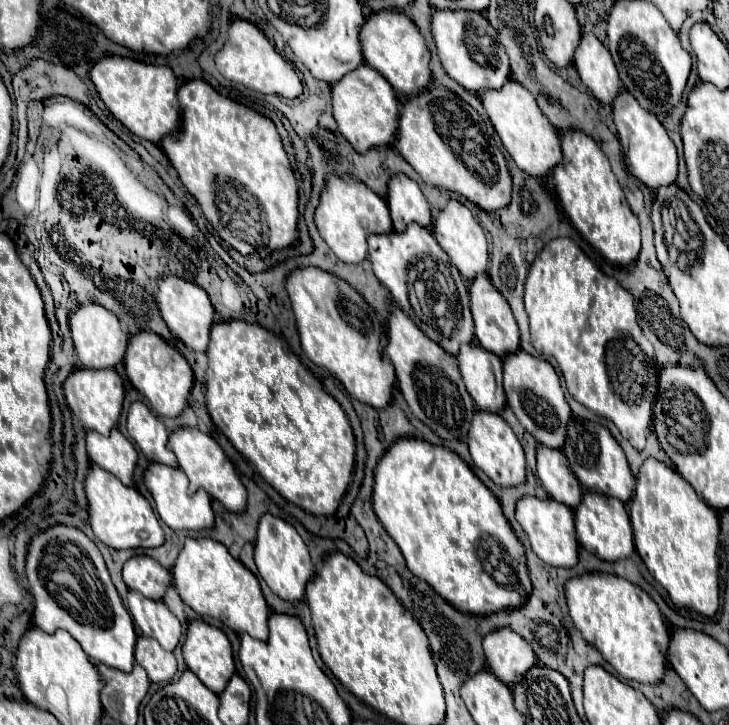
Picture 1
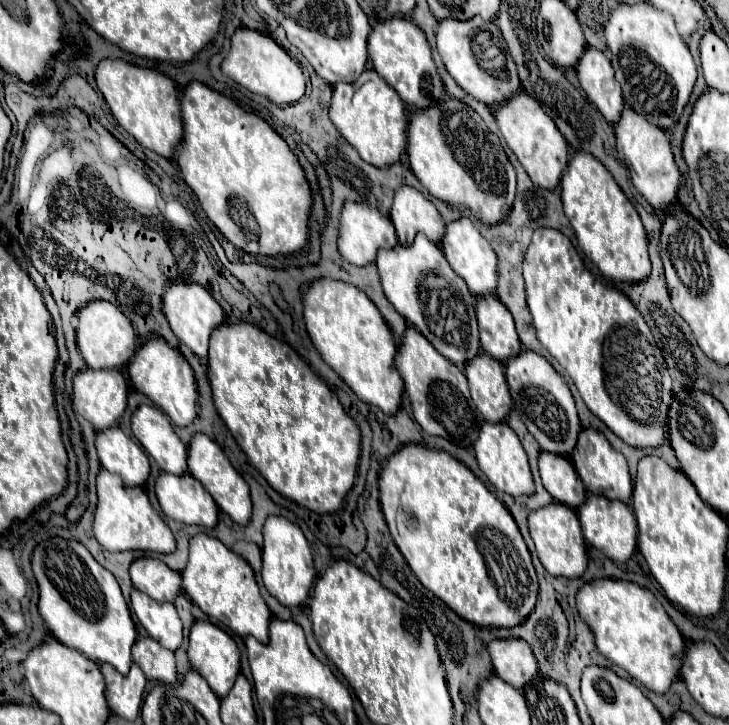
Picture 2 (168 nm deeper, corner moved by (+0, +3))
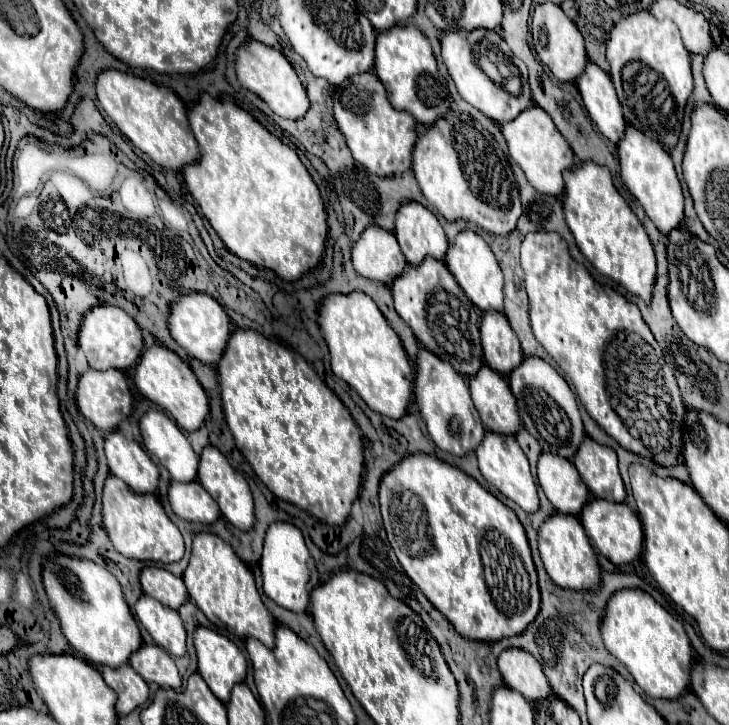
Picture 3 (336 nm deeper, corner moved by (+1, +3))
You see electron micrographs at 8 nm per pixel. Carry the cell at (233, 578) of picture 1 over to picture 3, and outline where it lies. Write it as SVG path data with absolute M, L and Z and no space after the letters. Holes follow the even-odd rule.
M198 533L194 537L192 557L182 579L186 583L190 599L214 625L224 623L238 637L254 637L266 647L274 647L276 621L264 607L254 577L246 567L246 563L242 563L242 559L238 559L232 547L218 535Z

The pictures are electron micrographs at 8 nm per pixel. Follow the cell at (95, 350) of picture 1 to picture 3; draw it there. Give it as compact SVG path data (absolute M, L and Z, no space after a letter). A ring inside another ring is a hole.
M98 305L84 315L80 335L78 335L78 345L80 349L84 349L92 369L112 369L112 367L128 369L138 361L144 349L142 335L136 321L126 311L112 305Z

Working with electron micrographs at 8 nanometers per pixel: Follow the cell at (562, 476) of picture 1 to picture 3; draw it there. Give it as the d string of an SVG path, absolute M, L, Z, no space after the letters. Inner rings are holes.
M540 455L538 481L548 501L560 513L578 515L588 501L588 487L582 483L576 467L558 455Z

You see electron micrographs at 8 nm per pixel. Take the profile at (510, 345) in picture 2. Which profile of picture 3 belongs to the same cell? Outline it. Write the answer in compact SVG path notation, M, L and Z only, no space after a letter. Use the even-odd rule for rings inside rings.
M486 311L480 321L480 339L484 361L494 371L508 375L524 359L518 337L514 335L508 319L500 311Z

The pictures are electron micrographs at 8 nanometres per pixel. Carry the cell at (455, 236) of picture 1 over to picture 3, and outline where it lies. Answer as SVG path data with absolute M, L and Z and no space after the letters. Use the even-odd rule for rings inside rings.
M464 229L456 235L454 243L450 245L448 253L446 253L446 265L450 267L454 279L458 281L458 285L464 289L466 297L480 307L482 311L488 309L496 309L502 311L502 287L504 287L504 277L502 277L502 269L492 253L492 249L488 247L488 243L472 229Z

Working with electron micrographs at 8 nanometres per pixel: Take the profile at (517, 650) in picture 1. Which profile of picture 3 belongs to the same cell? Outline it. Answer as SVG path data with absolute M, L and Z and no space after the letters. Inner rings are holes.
M506 649L498 657L498 671L504 683L520 691L528 701L542 701L552 695L550 683L538 659L522 649Z

